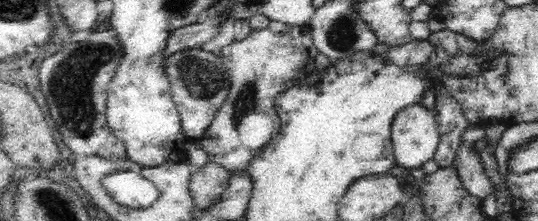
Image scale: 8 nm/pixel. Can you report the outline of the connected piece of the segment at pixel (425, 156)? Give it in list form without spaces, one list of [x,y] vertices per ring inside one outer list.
[[[414,105],[396,115],[391,128],[392,151],[404,169],[420,169],[434,159],[441,138],[432,110]]]

